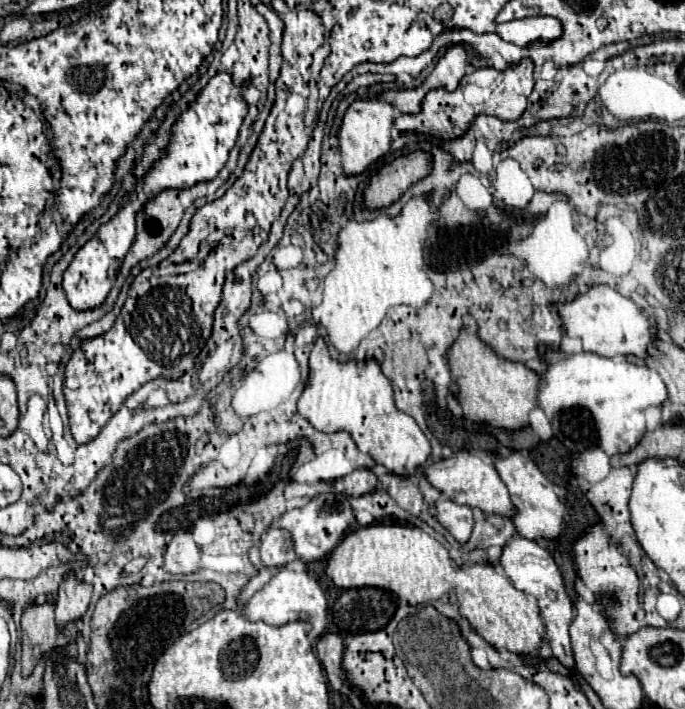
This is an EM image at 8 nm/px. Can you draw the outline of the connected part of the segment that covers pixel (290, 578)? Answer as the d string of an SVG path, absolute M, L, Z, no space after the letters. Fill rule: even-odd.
M279 567L277 573L269 579L269 583L263 585L243 607L241 615L249 621L263 621L269 625L285 625L289 621L309 621L313 625L313 637L319 637L325 633L327 625L327 599L325 593L321 591L319 583L309 577L305 571L297 573L287 567Z

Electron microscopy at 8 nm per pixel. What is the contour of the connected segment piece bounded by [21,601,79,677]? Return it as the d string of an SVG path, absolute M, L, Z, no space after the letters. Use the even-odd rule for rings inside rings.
M45 601L45 603L31 603L23 611L23 617L21 617L23 677L27 677L33 671L37 659L45 651L63 647L79 635L75 623L69 623L65 629L59 629L55 623L53 609L55 609L55 605L51 601Z

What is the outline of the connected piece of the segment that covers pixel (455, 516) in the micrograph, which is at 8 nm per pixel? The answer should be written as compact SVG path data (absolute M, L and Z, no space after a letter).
M439 499L435 503L437 509L437 521L459 541L459 543L467 543L469 535L471 535L471 527L473 527L473 513L471 507L467 505L459 505L455 501L449 499Z

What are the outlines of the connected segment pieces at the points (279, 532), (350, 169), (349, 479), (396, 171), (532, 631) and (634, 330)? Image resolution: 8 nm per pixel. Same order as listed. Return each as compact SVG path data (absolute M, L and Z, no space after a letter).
M269 527L259 549L261 549L261 561L265 567L289 565L291 561L297 559L293 541L291 541L291 533L279 527Z
M357 99L345 111L341 131L339 131L339 151L341 165L345 175L363 173L371 163L383 157L389 151L391 143L391 127L393 127L393 107L383 99Z
M355 469L353 473L341 477L333 483L335 493L345 493L351 497L359 497L363 493L369 493L375 487L377 487L377 477L369 469Z
M413 151L383 165L377 175L371 177L363 189L361 207L377 211L397 203L403 193L417 181L425 179L433 171L433 155L425 151Z
M373 524L349 533L331 553L325 573L341 589L379 587L413 607L455 595L461 617L465 617L471 629L489 645L517 655L529 655L543 645L545 625L537 601L531 595L515 589L513 583L491 565L455 567L447 549L416 526Z
M593 285L585 293L579 293L569 303L557 303L559 317L563 321L565 333L569 337L577 337L583 343L583 351L591 351L603 357L615 355L635 355L645 357L647 345L655 329L649 329L647 317L643 317L641 309L627 297L619 295L607 285Z

